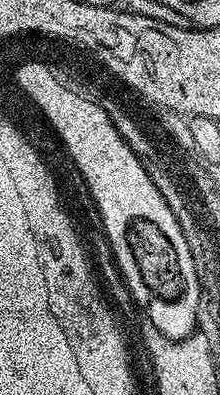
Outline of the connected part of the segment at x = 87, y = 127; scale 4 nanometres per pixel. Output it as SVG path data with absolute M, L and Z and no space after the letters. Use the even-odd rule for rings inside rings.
M23 61L18 68L22 71L22 86L26 86L26 90L30 90L30 98L34 98L34 102L38 102L42 110L46 110L50 122L54 122L54 126L62 130L62 138L66 138L66 146L74 150L74 158L78 158L78 166L82 166L82 174L90 178L90 190L94 190L94 198L98 198L98 206L102 206L102 214L106 214L110 238L116 240L114 250L117 250L122 270L127 270L126 278L134 285L135 293L139 293L143 303L150 306L156 328L168 338L186 339L198 324L204 287L199 282L192 252L189 251L181 224L165 202L164 196L157 190L156 182L149 178L131 143L114 127L110 111L95 102L93 97L79 92L73 85L65 81L62 83L42 62Z

